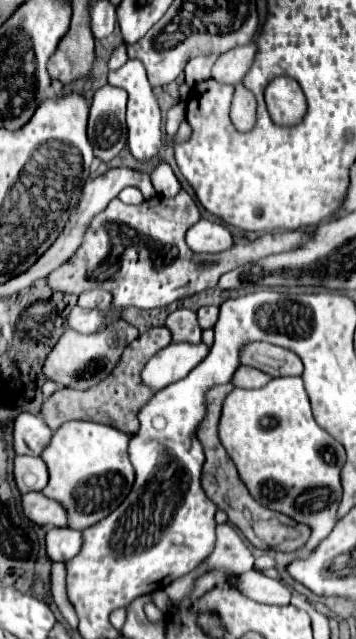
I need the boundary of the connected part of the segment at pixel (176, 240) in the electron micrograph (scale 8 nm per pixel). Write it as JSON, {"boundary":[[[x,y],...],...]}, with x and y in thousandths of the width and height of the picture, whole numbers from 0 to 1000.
{"boundary":[[[503,300],[480,313],[435,307],[390,322],[357,322],[323,310],[295,332],[267,338],[211,401],[183,416],[166,416],[138,429],[138,448],[149,454],[199,460],[295,451],[317,460],[317,473],[329,473],[334,482],[458,482],[503,466],[525,466],[610,448],[615,432],[677,413],[733,407],[761,397],[834,391],[874,372],[868,363],[846,360],[784,363],[744,366],[688,385],[660,382],[615,397],[548,397],[520,379],[520,363],[559,341],[559,326],[525,300]]]}

